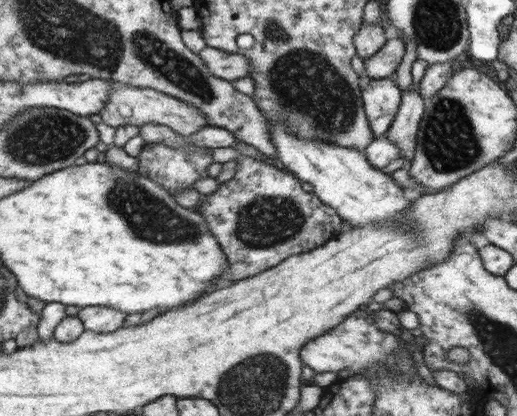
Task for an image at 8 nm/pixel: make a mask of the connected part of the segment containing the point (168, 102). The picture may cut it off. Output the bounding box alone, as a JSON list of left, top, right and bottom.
[97,82,208,137]

